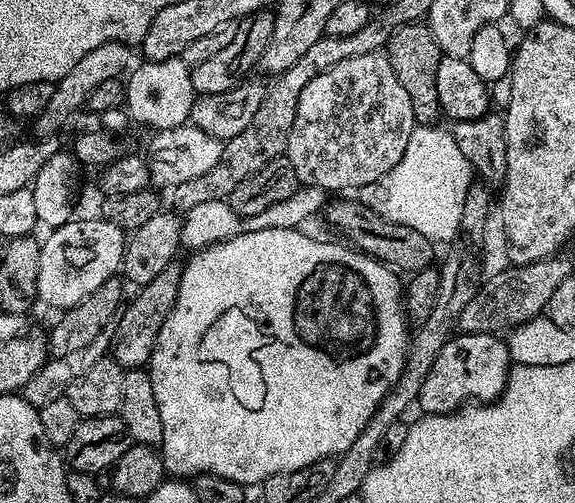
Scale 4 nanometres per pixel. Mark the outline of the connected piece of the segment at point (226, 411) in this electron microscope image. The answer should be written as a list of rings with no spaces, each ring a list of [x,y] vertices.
[[[279,228],[255,230],[251,233],[239,233],[231,237],[224,243],[210,244],[200,250],[194,251],[189,261],[184,261],[181,269],[181,281],[179,282],[179,294],[175,298],[173,312],[167,314],[163,326],[159,330],[159,338],[155,342],[155,350],[151,354],[147,365],[147,371],[151,378],[151,386],[155,390],[155,402],[159,402],[159,419],[163,421],[163,442],[159,449],[161,461],[165,467],[166,473],[173,478],[196,478],[202,474],[210,476],[222,476],[231,478],[235,482],[246,486],[260,485],[262,481],[271,478],[272,475],[282,475],[285,472],[300,473],[300,468],[305,468],[308,464],[314,466],[320,465],[322,461],[330,458],[337,458],[345,453],[347,449],[355,442],[360,432],[369,424],[369,420],[376,414],[381,400],[388,395],[389,390],[400,378],[406,361],[406,353],[409,350],[411,339],[410,329],[407,327],[407,317],[403,307],[403,284],[399,279],[398,273],[390,268],[388,264],[381,263],[380,260],[374,260],[373,257],[365,255],[360,250],[352,252],[349,248],[344,248],[341,244],[332,244],[329,240],[316,240],[313,236],[308,236],[305,230],[296,228]]]

